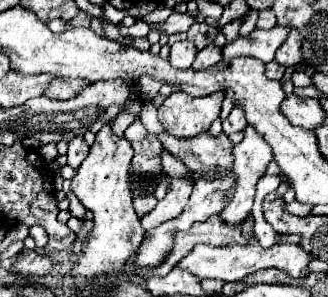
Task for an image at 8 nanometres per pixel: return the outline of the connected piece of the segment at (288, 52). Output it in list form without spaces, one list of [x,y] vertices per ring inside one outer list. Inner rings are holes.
[[[293,29],[293,35],[289,35],[287,43],[281,45],[281,51],[277,51],[275,55],[275,61],[279,61],[281,65],[297,65],[303,61],[303,55],[301,55],[301,35],[297,29]]]

